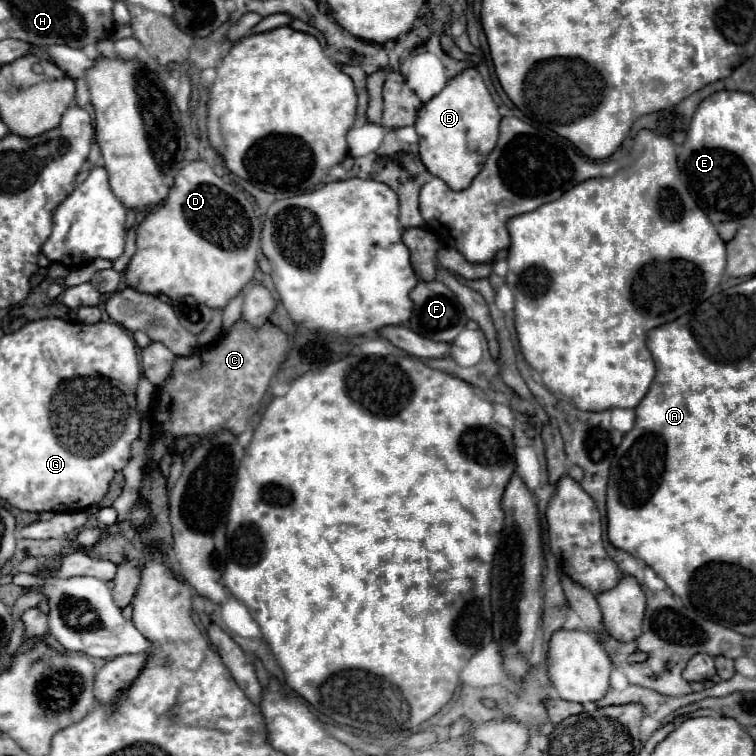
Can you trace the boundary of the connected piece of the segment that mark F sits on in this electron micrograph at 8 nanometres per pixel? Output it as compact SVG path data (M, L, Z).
M421 280L411 292L411 300L415 304L415 312L409 326L417 334L441 342L453 342L465 328L467 318L463 316L457 298L443 282Z

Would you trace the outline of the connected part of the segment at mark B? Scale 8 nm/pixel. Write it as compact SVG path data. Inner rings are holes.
M467 68L457 74L435 98L425 102L417 114L415 130L421 138L419 154L425 168L447 182L451 190L465 190L483 168L487 154L495 148L499 138L501 116L493 102L481 74Z

